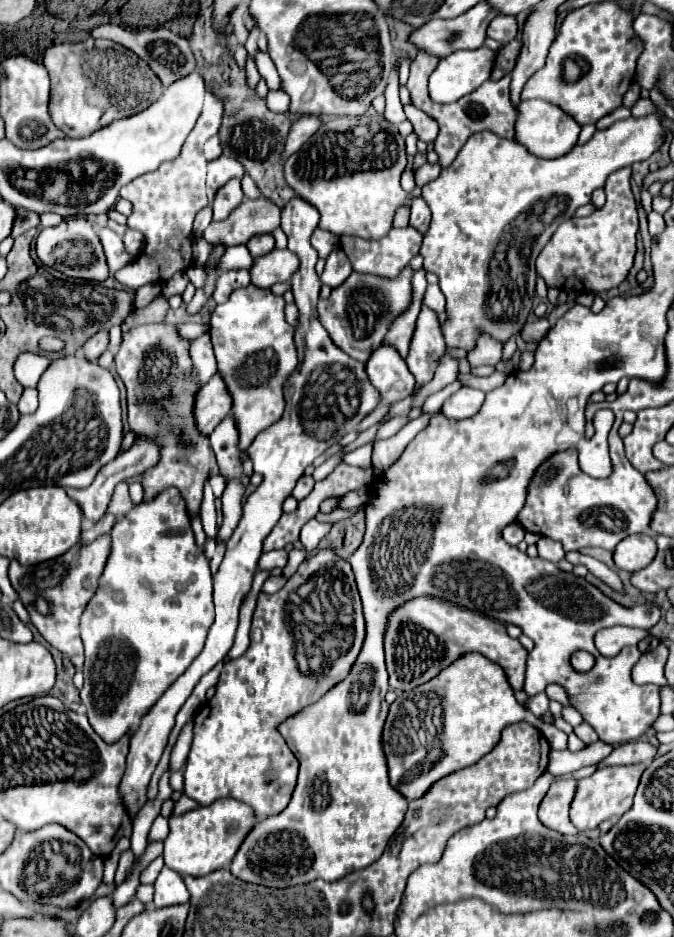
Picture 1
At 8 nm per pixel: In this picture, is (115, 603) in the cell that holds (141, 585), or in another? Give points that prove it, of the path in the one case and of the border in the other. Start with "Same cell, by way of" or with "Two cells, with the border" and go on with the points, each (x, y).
Same cell, by way of (132, 607)

